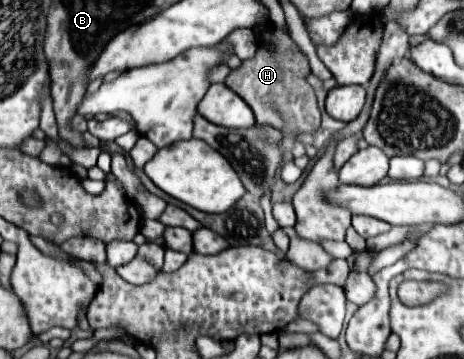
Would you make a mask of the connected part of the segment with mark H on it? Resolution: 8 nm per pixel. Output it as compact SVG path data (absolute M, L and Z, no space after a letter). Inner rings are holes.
M274 29L272 45L272 51L260 47L256 57L244 61L240 69L232 71L224 83L250 105L258 123L272 125L284 135L290 133L294 137L314 133L320 127L320 109L316 105L314 89L306 81L306 75L310 75L308 59L286 31Z

